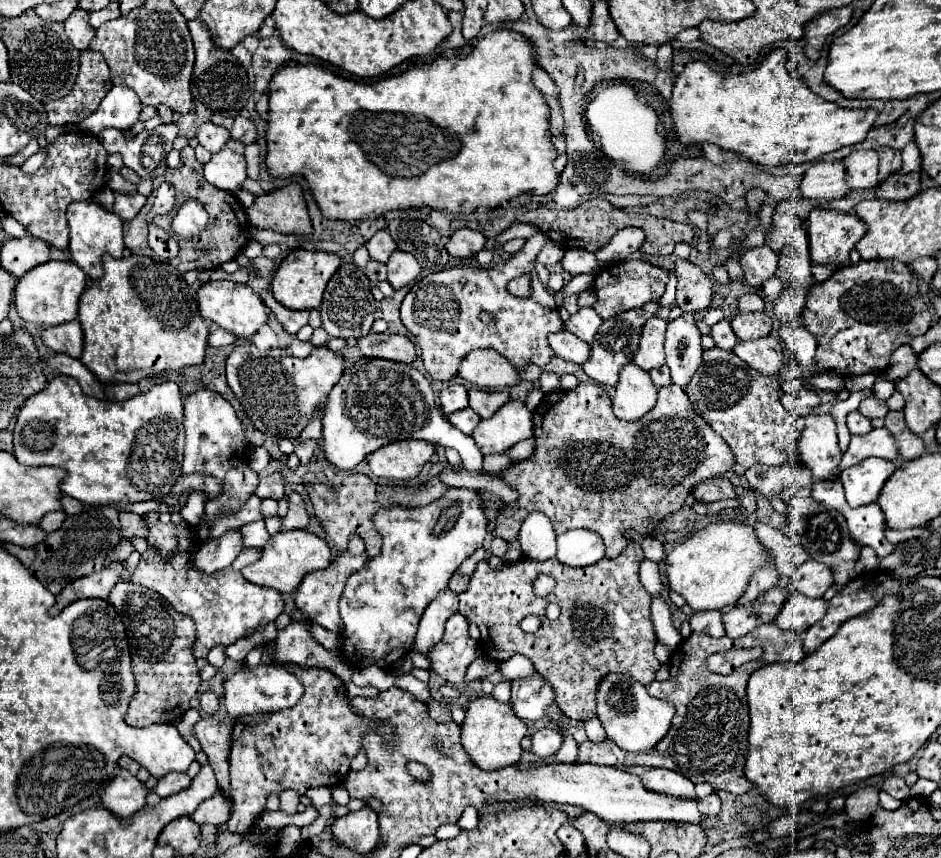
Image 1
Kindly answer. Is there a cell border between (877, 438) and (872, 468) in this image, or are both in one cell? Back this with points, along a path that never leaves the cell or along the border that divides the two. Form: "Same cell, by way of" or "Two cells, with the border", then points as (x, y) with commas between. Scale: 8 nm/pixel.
Two cells, with the border (840, 473), (868, 457), (879, 457), (896, 462)

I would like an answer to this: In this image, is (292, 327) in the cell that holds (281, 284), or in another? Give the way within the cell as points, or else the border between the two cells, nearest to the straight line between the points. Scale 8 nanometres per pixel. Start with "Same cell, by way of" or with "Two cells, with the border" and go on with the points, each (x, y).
Two cells, with the border (268, 285), (271, 289), (272, 295), (276, 298), (276, 301), (284, 305), (284, 307), (288, 307), (288, 309), (295, 310), (309, 310)

